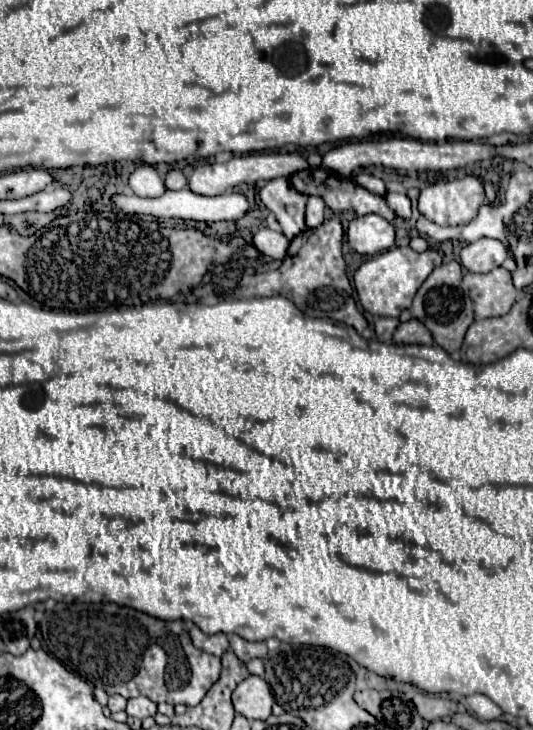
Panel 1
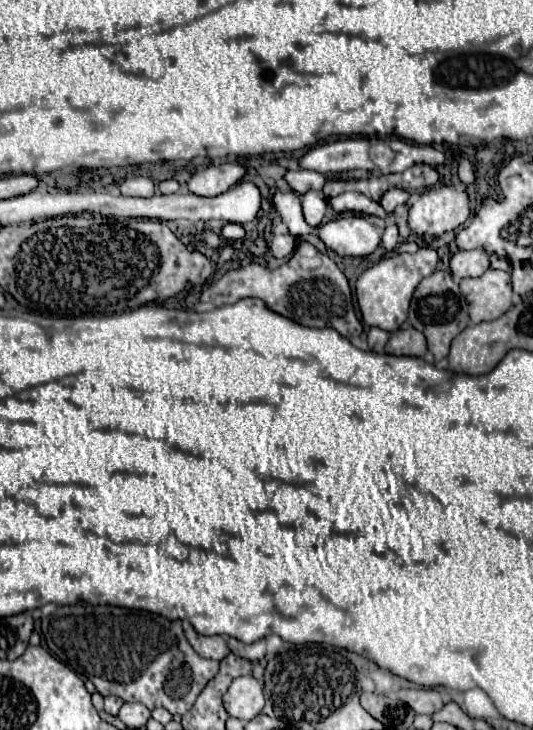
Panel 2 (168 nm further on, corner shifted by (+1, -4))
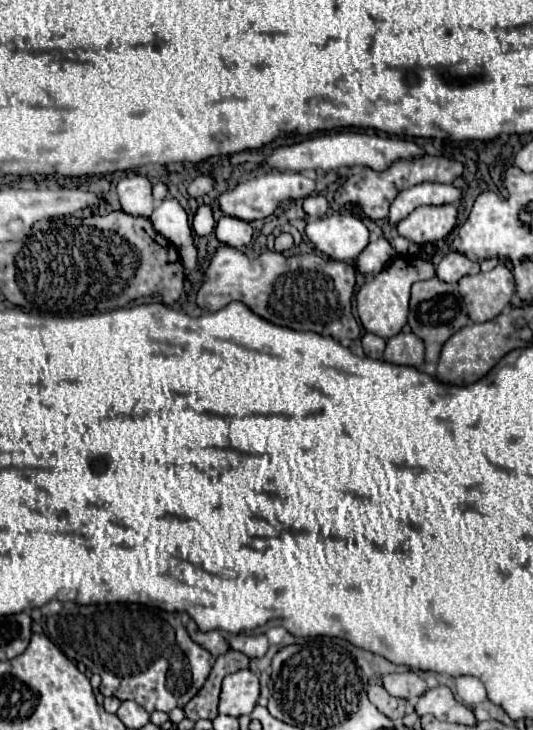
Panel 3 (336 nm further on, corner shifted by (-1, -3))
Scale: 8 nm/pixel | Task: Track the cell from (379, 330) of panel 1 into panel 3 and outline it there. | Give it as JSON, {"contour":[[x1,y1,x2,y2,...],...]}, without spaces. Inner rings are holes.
{"contour":[[366,333,362,337,362,347,364,347,364,353,372,359,382,359,384,355,384,347,386,347,386,339,374,335,374,333]]}

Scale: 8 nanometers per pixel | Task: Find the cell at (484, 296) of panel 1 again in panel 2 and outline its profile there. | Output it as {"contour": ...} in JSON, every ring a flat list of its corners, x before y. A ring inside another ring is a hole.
{"contour":[[488,270,478,278,464,278,460,292,468,302,470,320,474,324,500,318,512,304,510,274,502,270]]}

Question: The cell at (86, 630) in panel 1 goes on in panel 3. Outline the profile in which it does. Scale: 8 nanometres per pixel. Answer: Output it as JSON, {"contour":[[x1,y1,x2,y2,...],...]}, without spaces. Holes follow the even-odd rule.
{"contour":[[66,603,58,615,46,619,46,633,54,645,72,661,82,663,90,673,102,677,100,693,108,697,118,697,120,701,136,701,146,707,148,713,164,711,170,713,176,707,186,707,188,701,202,689,206,677,212,671,214,657,194,643,180,623,178,613,166,613,146,605,116,603,116,605,78,605]]}

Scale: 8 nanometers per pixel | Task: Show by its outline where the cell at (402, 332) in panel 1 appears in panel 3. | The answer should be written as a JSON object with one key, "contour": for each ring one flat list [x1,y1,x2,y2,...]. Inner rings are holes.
{"contour":[[398,333,388,339,384,359,388,363,410,365,420,369,424,365,424,341,414,333]]}

